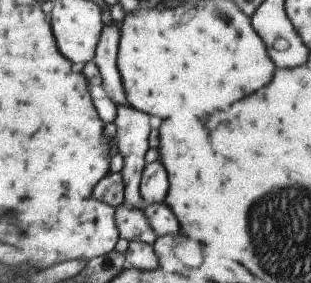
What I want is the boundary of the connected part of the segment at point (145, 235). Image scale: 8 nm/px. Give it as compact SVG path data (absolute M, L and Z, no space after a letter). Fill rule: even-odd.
M121 202L114 207L114 224L118 231L118 237L130 242L138 241L152 245L155 235L144 210Z

